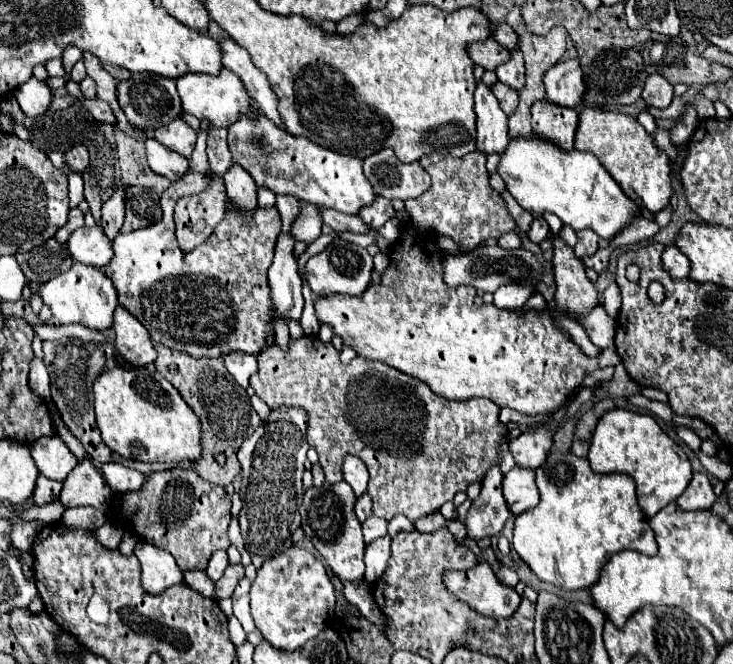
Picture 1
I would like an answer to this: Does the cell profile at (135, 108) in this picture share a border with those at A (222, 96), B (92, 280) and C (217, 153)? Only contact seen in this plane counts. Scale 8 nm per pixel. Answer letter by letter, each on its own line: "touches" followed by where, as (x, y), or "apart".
A: touches (178, 95)
B: apart
C: apart

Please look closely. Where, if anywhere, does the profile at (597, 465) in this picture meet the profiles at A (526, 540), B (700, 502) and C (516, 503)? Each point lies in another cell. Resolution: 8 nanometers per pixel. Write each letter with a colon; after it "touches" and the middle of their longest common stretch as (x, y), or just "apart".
A: touches (621, 472)
B: touches (686, 487)
C: apart

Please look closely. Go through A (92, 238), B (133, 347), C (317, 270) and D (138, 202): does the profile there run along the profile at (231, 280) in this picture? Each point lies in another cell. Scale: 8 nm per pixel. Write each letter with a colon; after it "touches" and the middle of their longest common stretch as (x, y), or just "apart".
A: touches (112, 255)
B: touches (138, 320)
C: apart
D: touches (148, 225)

